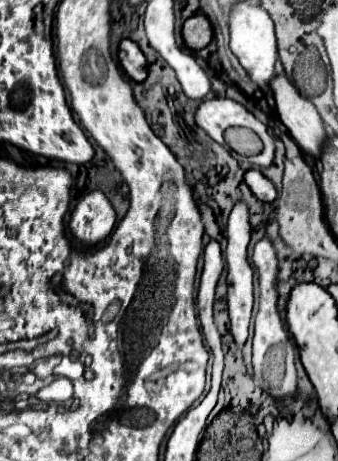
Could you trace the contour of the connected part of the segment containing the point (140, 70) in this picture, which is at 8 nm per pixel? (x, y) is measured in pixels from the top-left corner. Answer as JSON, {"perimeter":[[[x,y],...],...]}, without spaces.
{"perimeter":[[[130,39],[120,41],[118,61],[130,79],[134,79],[134,81],[146,79],[146,57],[134,41],[130,41]]]}

